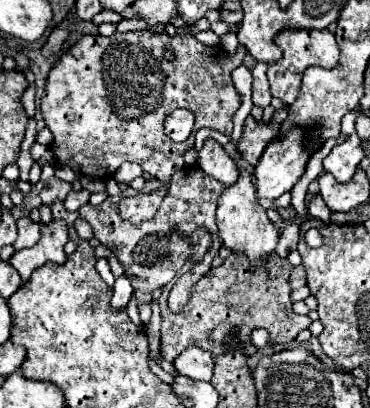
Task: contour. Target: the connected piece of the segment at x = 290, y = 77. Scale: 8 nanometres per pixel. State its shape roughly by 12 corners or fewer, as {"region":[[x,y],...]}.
{"region":[[288,29],[274,41],[272,97],[292,105],[306,67],[332,69],[340,57],[328,29]]}

